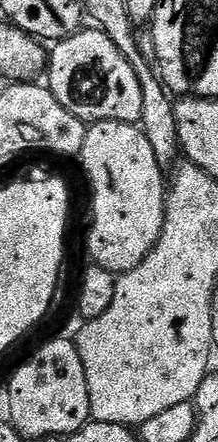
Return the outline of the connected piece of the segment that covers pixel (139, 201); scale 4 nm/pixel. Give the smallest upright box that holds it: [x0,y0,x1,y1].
[80,121,168,275]

